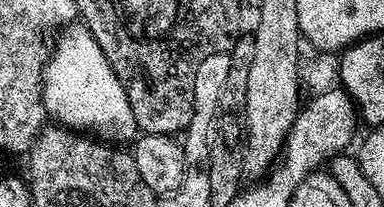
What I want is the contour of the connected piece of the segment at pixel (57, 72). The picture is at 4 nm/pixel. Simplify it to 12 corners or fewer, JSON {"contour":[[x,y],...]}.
{"contour":[[67,25],[42,72],[63,127],[135,141],[132,104],[90,31]]}

